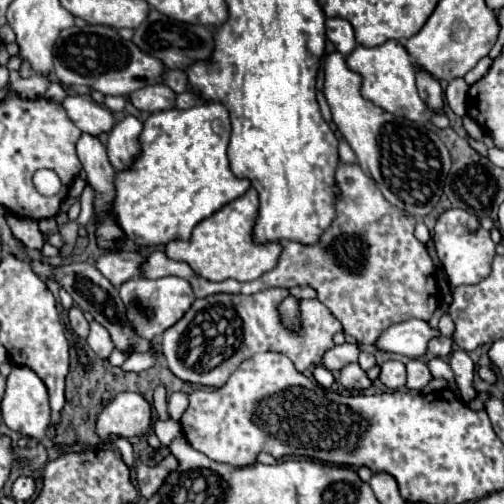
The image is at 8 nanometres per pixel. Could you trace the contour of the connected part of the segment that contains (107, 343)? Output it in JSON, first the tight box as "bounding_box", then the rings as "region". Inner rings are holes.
{"bounding_box":[87,321,115,359],"region":[[[91,321],[91,329],[89,329],[87,343],[103,359],[107,359],[111,355],[113,347],[115,347],[113,341],[111,341],[111,337],[109,337],[109,331],[101,323],[97,323],[97,321]]]}

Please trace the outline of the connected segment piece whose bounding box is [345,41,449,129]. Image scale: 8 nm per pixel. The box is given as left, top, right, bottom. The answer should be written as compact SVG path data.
M387 41L383 45L377 47L363 47L357 45L349 55L347 55L347 67L355 73L359 73L363 77L361 83L361 95L369 101L373 101L377 107L397 115L397 117L405 117L414 123L431 122L437 125L439 129L449 127L449 119L441 117L441 115L433 115L429 111L427 105L419 99L417 87L415 87L415 69L411 63L411 57L407 55L407 51L403 49L403 45L399 41Z

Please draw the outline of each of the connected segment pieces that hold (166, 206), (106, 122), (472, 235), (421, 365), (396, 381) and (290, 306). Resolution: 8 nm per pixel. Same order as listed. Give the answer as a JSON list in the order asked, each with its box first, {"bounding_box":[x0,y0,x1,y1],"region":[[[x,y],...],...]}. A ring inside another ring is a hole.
[{"bounding_box":[111,103,249,247],"region":[[[203,103],[191,109],[179,111],[159,111],[153,113],[139,137],[141,151],[135,161],[123,169],[115,171],[115,199],[111,203],[111,213],[115,223],[121,227],[125,237],[139,247],[159,247],[173,239],[189,239],[193,227],[219,211],[225,203],[241,197],[249,189],[247,179],[237,179],[227,161],[227,141],[231,135],[229,113],[221,103]]]},{"bounding_box":[61,95,115,135],"region":[[[67,95],[65,101],[61,103],[63,109],[67,111],[69,119],[83,131],[91,135],[99,135],[101,131],[109,131],[115,123],[111,111],[89,97],[81,95]]]},{"bounding_box":[433,209,495,287],"region":[[[461,209],[445,211],[435,223],[433,241],[437,247],[437,255],[447,271],[451,287],[475,285],[489,275],[491,261],[495,255],[495,243],[491,241],[489,231],[485,231],[479,225],[479,219],[475,215],[469,215],[467,211],[461,211]]]},{"bounding_box":[407,359,433,391],"region":[[[411,359],[411,361],[407,363],[407,389],[421,391],[431,379],[433,379],[433,377],[431,377],[425,361],[421,361],[421,359]]]},{"bounding_box":[379,361,405,389],"region":[[[385,361],[381,365],[379,379],[389,389],[405,387],[405,365],[401,361]]]},{"bounding_box":[279,295,301,333],"region":[[[289,295],[285,297],[279,305],[279,319],[281,319],[281,325],[285,325],[287,329],[291,329],[293,333],[299,333],[301,331],[301,311],[299,311],[299,299]]]}]

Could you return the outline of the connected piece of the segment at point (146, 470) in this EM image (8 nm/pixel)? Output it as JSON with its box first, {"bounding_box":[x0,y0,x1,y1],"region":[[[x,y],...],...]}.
{"bounding_box":[136,455,177,499],"region":[[[173,455],[165,457],[163,461],[159,461],[155,465],[146,465],[140,459],[136,459],[139,495],[149,499],[157,491],[157,487],[161,487],[165,475],[169,475],[169,471],[173,471],[173,467],[177,467],[177,459],[173,459]]]}

